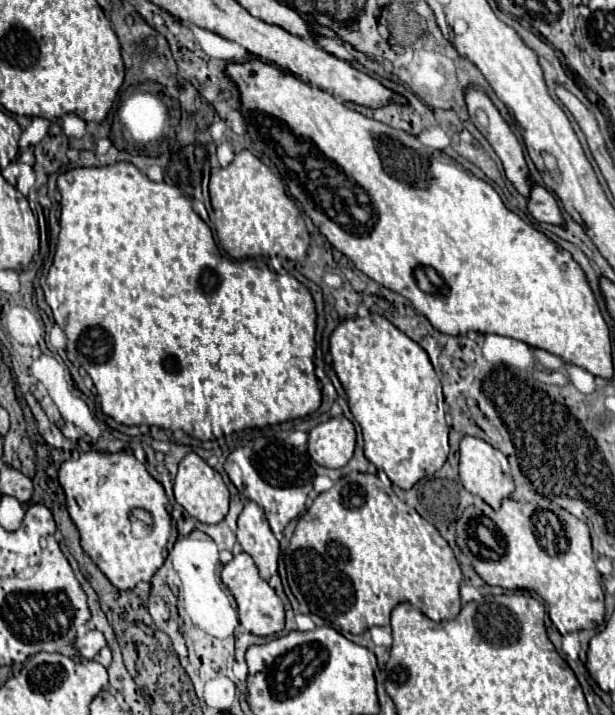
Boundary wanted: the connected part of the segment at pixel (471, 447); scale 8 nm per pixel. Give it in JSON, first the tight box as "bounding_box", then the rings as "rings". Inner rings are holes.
{"bounding_box":[460,435,514,509],"rings":[[[464,435],[460,441],[460,481],[466,491],[484,499],[492,509],[498,509],[500,501],[514,491],[514,481],[506,457],[484,439],[470,435]]]}

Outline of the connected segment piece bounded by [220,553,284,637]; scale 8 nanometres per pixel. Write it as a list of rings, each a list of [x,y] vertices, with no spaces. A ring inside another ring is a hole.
[[[238,553],[232,557],[232,561],[228,561],[222,567],[222,583],[230,589],[230,593],[234,595],[236,603],[238,603],[238,617],[240,617],[240,625],[254,635],[260,637],[270,637],[278,631],[284,629],[284,607],[282,607],[282,599],[276,595],[276,591],[258,575],[258,569],[252,561],[252,557],[248,553]]]

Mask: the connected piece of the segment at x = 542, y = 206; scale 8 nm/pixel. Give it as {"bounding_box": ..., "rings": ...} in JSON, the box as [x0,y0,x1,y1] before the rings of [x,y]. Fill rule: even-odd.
{"bounding_box":[528,185,564,227],"rings":[[[538,185],[532,187],[532,195],[530,195],[530,201],[528,201],[528,209],[530,209],[530,213],[532,213],[532,217],[536,221],[564,227],[564,217],[560,213],[558,205],[556,205],[556,199],[544,187],[538,187]]]}

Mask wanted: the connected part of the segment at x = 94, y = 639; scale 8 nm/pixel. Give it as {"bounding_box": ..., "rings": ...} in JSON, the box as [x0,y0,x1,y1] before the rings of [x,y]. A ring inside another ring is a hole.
{"bounding_box":[76,631,106,661],"rings":[[[88,631],[88,633],[84,633],[82,637],[76,639],[76,645],[80,649],[80,655],[84,659],[92,661],[98,655],[98,651],[106,645],[106,639],[104,639],[104,635],[100,631]]]}

